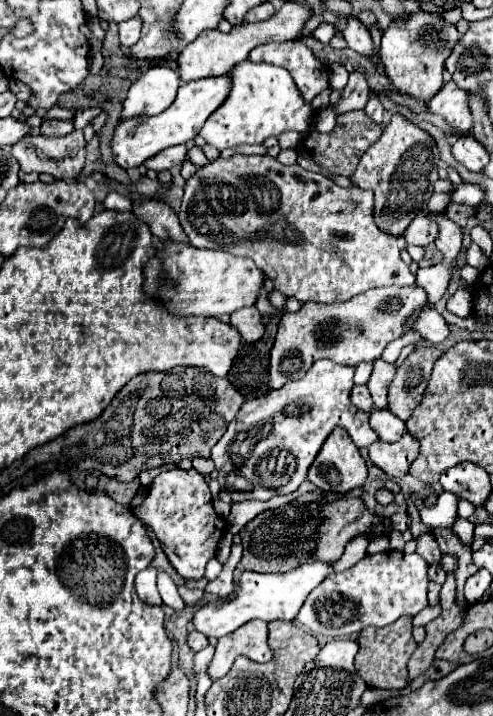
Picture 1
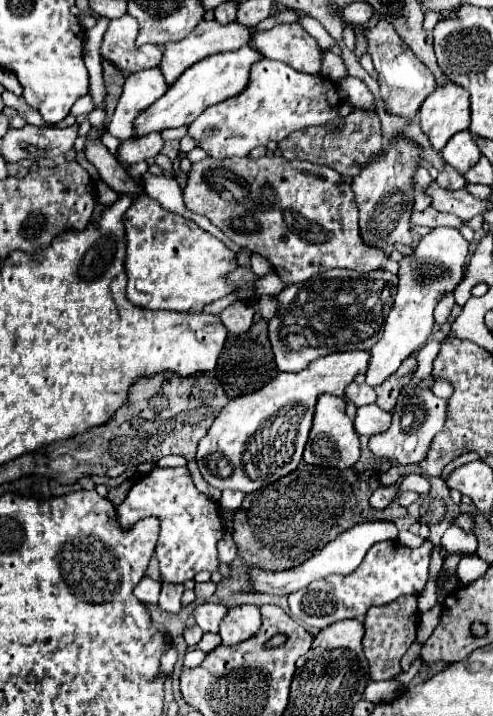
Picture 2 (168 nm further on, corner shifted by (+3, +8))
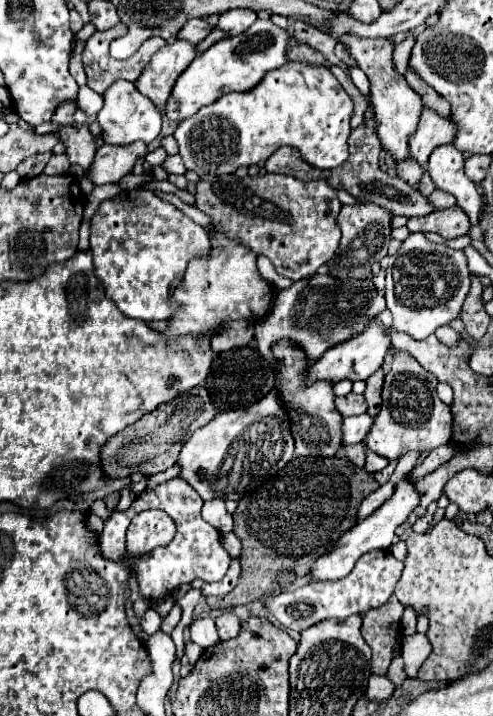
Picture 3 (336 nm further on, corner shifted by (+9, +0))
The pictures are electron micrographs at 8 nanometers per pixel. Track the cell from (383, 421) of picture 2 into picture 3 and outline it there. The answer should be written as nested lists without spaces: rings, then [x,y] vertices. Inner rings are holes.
[[[360,414],[360,416],[350,416],[342,420],[342,444],[356,444],[366,438],[372,426],[372,416]]]

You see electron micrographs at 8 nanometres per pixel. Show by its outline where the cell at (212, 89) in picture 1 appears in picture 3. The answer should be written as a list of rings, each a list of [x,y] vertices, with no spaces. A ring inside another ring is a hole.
[[[256,20],[254,26],[250,26],[244,34],[224,38],[212,44],[206,52],[196,56],[192,64],[176,80],[172,96],[164,108],[166,116],[170,120],[180,122],[198,112],[202,106],[216,102],[220,96],[228,92],[246,92],[254,88],[266,76],[266,72],[288,62],[288,46],[288,30],[278,28],[276,24],[272,24],[272,20]]]

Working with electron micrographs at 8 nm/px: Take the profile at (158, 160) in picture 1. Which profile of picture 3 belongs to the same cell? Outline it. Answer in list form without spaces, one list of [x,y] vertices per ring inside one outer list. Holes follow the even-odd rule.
[[[134,142],[128,146],[102,146],[98,148],[94,162],[90,166],[90,170],[86,172],[86,176],[90,176],[90,180],[94,184],[110,184],[110,182],[118,182],[124,174],[132,172],[138,156],[146,156],[148,148],[144,142]]]

